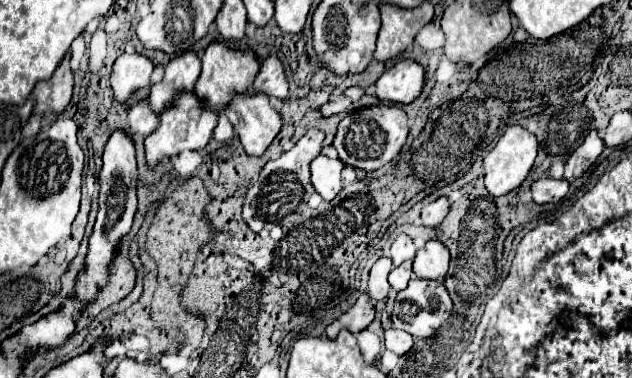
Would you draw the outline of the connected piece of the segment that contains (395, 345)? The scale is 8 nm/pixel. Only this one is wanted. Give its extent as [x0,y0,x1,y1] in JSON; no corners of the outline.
[385,328,413,356]

